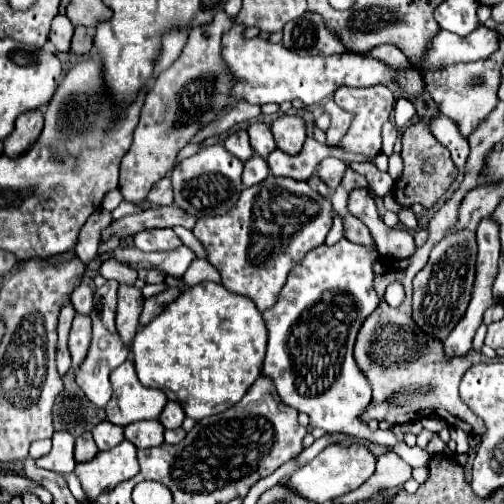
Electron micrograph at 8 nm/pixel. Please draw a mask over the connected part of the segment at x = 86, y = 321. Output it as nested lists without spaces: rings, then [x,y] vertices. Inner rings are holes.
[[[76,315],[70,329],[70,353],[72,353],[72,369],[78,369],[88,355],[88,345],[92,339],[92,321],[90,317]]]

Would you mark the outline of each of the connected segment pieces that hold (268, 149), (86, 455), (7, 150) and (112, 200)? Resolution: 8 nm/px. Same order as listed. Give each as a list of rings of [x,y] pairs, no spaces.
[[[252,123],[248,127],[248,135],[250,135],[252,149],[260,157],[268,157],[268,153],[272,153],[276,149],[276,141],[274,141],[272,131],[270,131],[268,125],[264,125],[264,123]]]
[[[84,433],[84,435],[80,435],[80,437],[76,439],[74,459],[76,459],[78,463],[82,463],[82,461],[90,461],[92,457],[96,457],[96,453],[98,453],[98,447],[96,447],[96,443],[94,443],[92,433]]]
[[[40,109],[22,113],[16,119],[14,131],[4,139],[4,155],[18,157],[30,149],[30,145],[38,139],[44,123],[44,113]]]
[[[119,189],[112,190],[108,192],[102,203],[101,208],[106,209],[107,211],[112,212],[123,200],[122,194]]]

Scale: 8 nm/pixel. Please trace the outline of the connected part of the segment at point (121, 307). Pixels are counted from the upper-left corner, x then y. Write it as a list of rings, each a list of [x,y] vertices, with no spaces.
[[[120,285],[118,289],[118,309],[116,309],[116,329],[124,345],[130,345],[140,323],[140,313],[142,313],[142,303],[144,297],[140,289],[134,285]]]

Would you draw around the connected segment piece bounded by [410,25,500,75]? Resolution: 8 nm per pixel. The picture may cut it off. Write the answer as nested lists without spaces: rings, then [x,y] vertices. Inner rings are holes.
[[[480,25],[468,37],[460,37],[446,29],[440,29],[426,49],[426,57],[418,63],[410,63],[410,69],[424,75],[432,69],[442,69],[456,63],[472,63],[488,59],[500,43],[500,33],[486,25]]]

